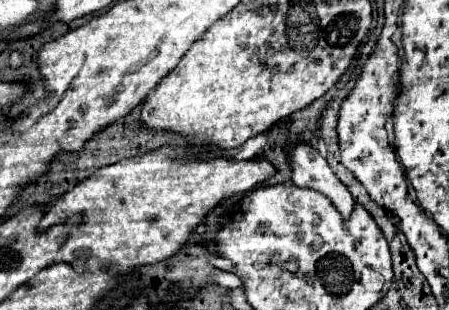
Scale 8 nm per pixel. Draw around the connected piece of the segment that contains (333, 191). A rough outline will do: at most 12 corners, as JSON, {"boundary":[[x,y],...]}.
{"boundary":[[289,145],[295,185],[321,191],[349,217],[355,201],[315,147]]}

